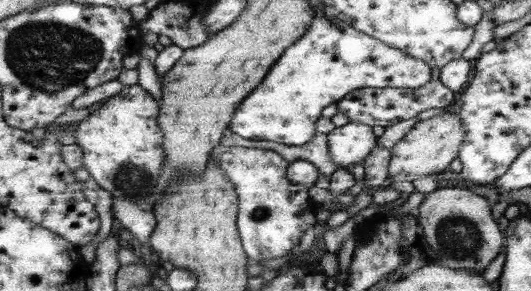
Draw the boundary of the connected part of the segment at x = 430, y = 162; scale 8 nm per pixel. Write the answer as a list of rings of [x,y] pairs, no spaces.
[[[449,112],[429,119],[419,120],[391,149],[392,156],[388,167],[388,183],[393,181],[413,181],[431,175],[439,174],[453,159],[461,153],[462,143],[466,139],[466,124],[459,114]]]

